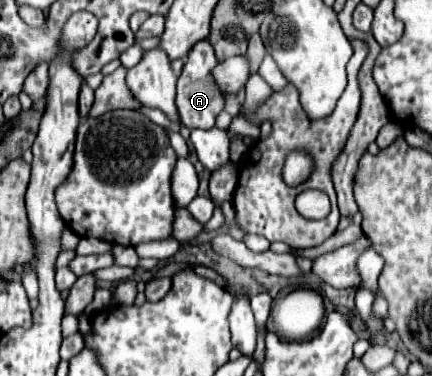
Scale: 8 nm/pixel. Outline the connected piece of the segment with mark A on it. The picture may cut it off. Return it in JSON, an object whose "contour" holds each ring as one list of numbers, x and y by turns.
{"contour":[[207,40,197,42,193,50,187,54,187,62,177,80,177,108,179,108,181,124,187,128,203,128,203,130,213,128,217,114,223,110,223,92,217,88,213,78,215,66,217,66,217,60]]}

